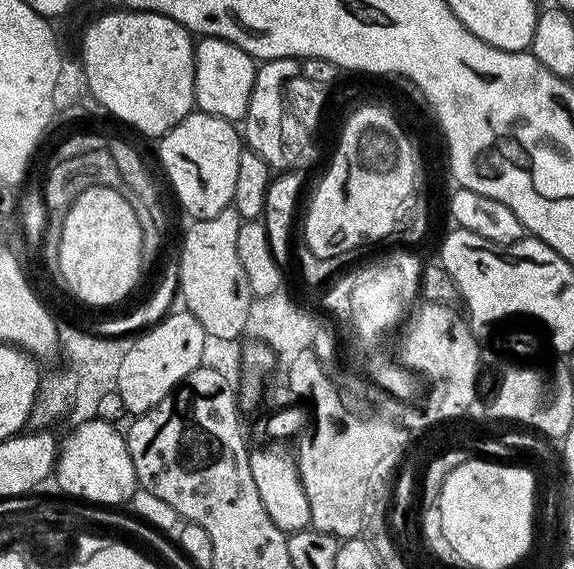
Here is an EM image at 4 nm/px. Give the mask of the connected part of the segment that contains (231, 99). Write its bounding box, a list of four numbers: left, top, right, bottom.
[194,37,257,124]

